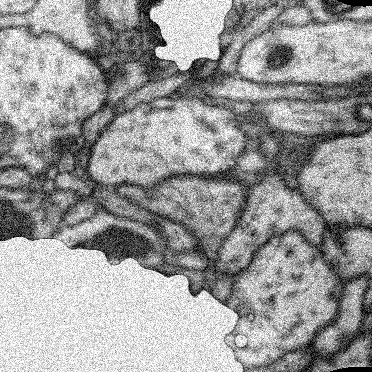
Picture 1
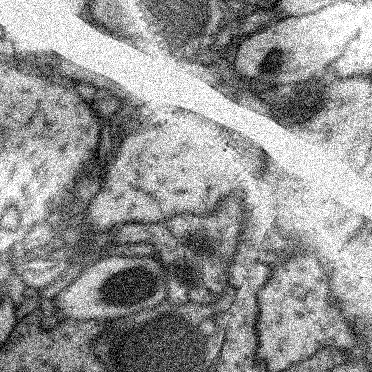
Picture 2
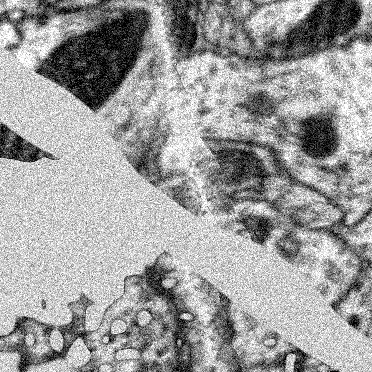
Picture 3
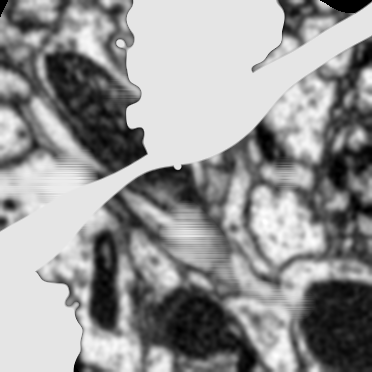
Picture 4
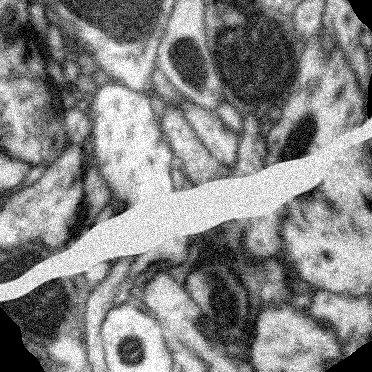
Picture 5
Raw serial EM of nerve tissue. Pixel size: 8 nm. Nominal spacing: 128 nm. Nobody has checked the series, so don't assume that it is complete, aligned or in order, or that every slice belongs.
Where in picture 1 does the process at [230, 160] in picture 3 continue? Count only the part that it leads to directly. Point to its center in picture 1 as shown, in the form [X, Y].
[207, 209]

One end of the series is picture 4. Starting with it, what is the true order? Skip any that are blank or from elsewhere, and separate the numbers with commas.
4, 5, 1, 2, 3

